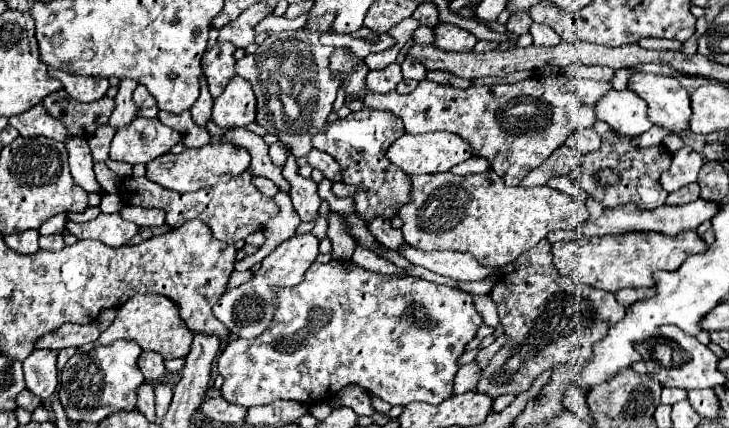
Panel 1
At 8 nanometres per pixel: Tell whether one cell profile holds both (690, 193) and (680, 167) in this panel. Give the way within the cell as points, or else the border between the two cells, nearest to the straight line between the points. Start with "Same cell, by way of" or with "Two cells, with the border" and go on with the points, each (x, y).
Two cells, with the border (668, 194), (678, 191), (679, 189), (681, 189), (681, 187), (684, 187), (685, 185), (691, 185), (691, 183), (697, 182)

